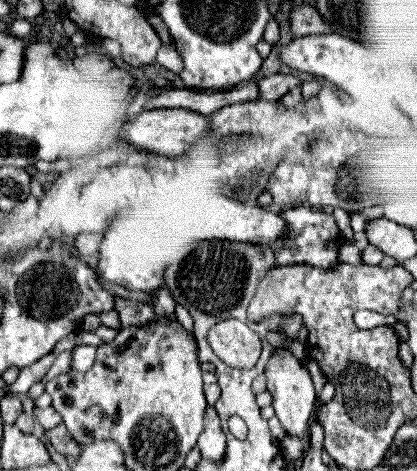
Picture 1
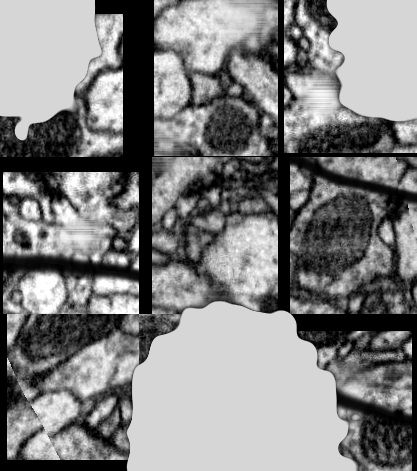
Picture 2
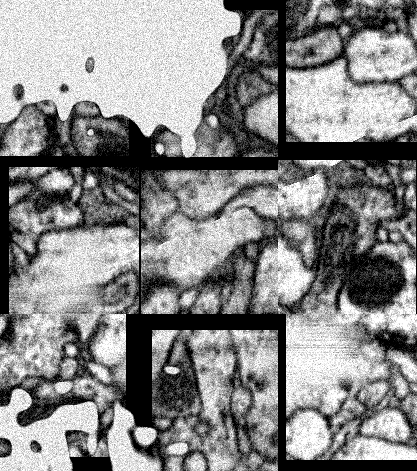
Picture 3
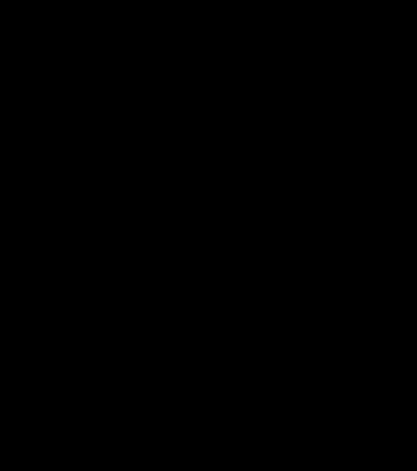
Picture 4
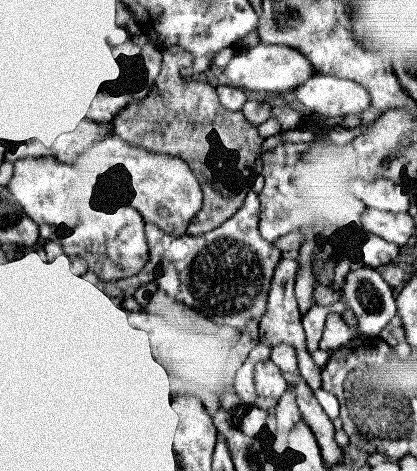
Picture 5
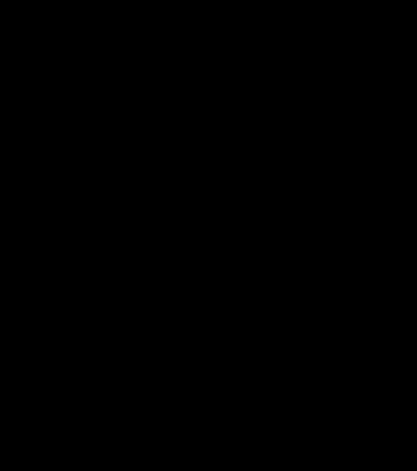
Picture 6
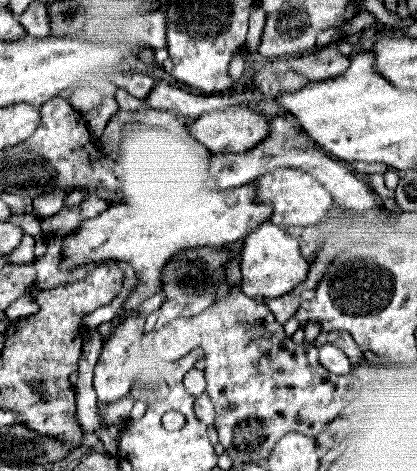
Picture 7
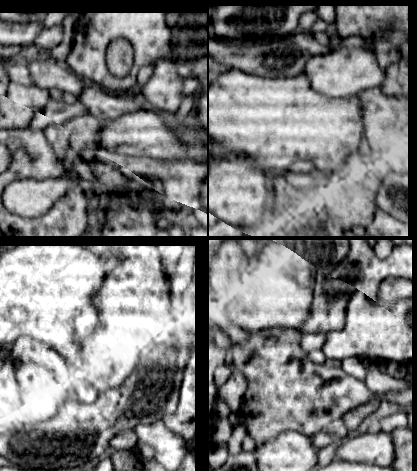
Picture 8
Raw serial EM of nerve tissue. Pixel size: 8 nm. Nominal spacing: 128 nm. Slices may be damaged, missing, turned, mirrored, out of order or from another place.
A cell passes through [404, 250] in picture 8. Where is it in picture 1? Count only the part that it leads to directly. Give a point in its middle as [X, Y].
[36, 299]

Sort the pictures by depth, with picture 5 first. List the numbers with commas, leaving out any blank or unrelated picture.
5, 2, 1, 7, 3, 8

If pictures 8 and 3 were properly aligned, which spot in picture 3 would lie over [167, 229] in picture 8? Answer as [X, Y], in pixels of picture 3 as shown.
[148, 224]

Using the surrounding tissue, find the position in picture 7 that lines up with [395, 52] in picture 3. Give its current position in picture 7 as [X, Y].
[404, 61]

